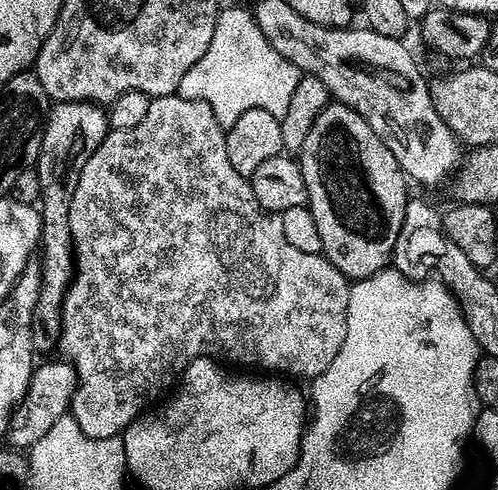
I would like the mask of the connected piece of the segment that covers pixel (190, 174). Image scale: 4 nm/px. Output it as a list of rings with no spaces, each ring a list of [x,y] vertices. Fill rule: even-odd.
[[[178,93],[151,98],[148,103],[147,111],[132,126],[123,126],[120,130],[111,128],[100,146],[85,160],[69,205],[69,228],[75,259],[71,285],[63,302],[57,350],[75,369],[77,379],[69,413],[77,420],[81,432],[90,438],[122,435],[127,425],[140,417],[162,390],[170,391],[184,368],[198,358],[240,362],[243,366],[260,366],[263,369],[260,371],[274,372],[279,376],[314,380],[329,368],[329,364],[333,364],[333,356],[337,356],[337,352],[341,352],[341,344],[345,344],[352,283],[322,254],[300,252],[285,240],[279,215],[261,208],[250,181],[239,174],[233,164],[229,164],[229,152],[225,152],[227,135],[224,127],[217,124],[213,108],[201,100],[180,98]]]

